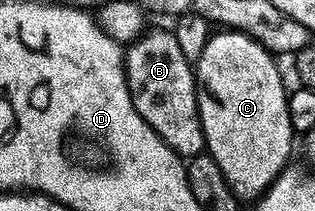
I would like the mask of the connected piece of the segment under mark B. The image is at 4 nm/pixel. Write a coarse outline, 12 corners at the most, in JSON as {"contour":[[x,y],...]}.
{"contour":[[175,31],[127,45],[134,110],[181,158],[205,151]]}

